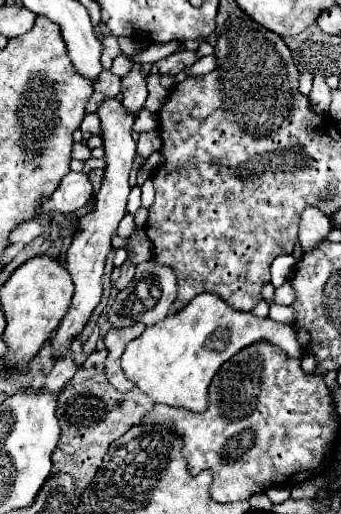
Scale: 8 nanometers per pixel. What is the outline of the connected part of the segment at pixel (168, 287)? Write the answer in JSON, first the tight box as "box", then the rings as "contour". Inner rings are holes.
{"box":[106,259,176,329],"contour":[[[150,259],[150,261],[140,263],[130,285],[124,291],[118,291],[114,303],[106,309],[106,317],[114,329],[124,329],[124,327],[130,327],[136,323],[144,323],[146,327],[150,327],[150,325],[162,321],[170,313],[174,299],[176,299],[174,273],[170,271],[170,267],[160,267],[160,265],[156,265],[154,259]]]}

